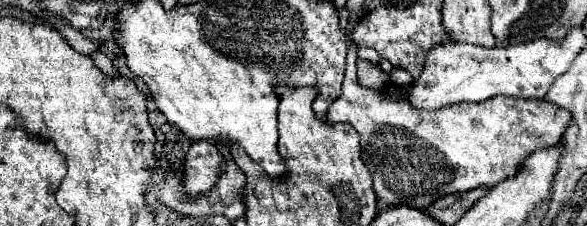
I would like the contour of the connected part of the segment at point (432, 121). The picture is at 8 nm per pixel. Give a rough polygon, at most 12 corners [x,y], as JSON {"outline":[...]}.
{"outline":[[355,48],[327,122],[349,122],[387,206],[491,188],[569,122],[495,96],[419,110],[363,88]]}

